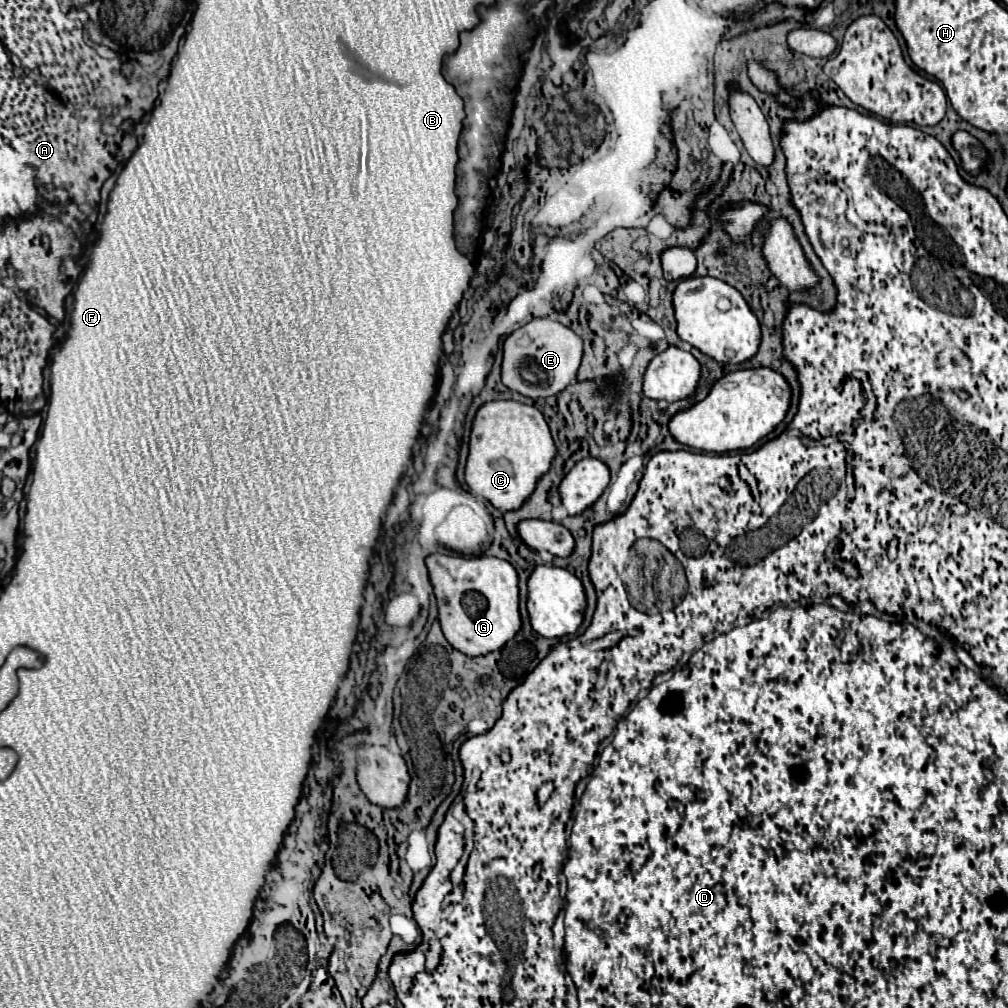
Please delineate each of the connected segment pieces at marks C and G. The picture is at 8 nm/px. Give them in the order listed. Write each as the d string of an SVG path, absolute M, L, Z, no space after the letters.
M515 400L487 402L473 420L465 480L471 492L489 500L499 512L519 510L535 492L541 476L549 472L555 454L549 426L535 406Z
M443 556L427 558L429 578L435 588L439 622L447 642L465 656L485 656L501 650L521 630L517 570L493 556Z

